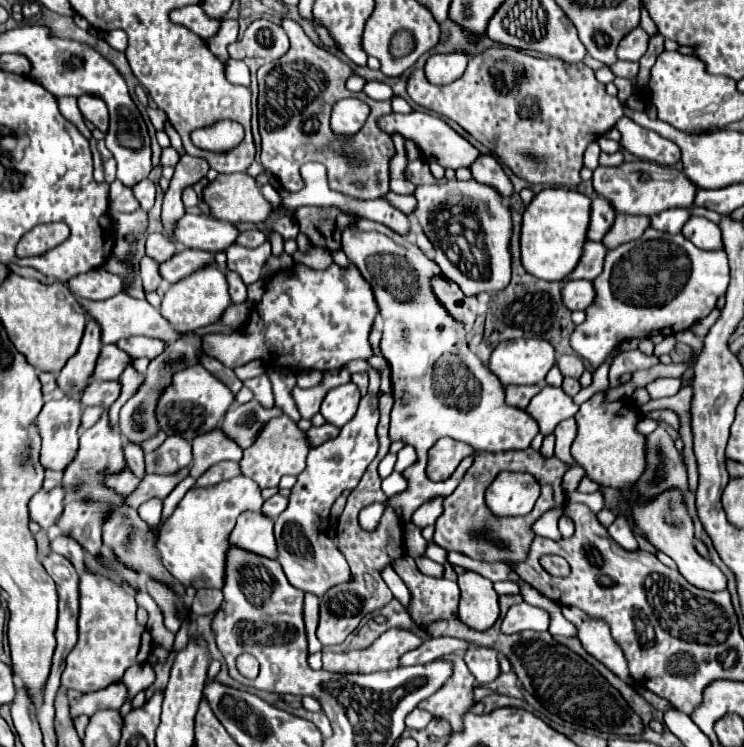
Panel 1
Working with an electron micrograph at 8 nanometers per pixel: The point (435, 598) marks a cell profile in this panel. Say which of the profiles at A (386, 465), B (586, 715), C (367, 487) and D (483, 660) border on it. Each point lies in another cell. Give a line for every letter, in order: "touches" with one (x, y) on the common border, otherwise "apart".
A: apart
B: touches (440, 619)
C: touches (397, 559)
D: apart

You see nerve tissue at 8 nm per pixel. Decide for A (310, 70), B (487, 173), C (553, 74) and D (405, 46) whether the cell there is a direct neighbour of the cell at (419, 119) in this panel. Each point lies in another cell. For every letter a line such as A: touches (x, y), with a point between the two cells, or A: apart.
A: touches (380, 127)
B: touches (475, 161)
C: touches (438, 115)
D: apart

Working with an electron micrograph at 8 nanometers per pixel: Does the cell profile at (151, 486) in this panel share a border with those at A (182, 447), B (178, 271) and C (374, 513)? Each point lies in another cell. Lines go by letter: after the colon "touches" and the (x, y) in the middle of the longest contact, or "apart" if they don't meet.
A: touches (167, 473)
B: apart
C: apart

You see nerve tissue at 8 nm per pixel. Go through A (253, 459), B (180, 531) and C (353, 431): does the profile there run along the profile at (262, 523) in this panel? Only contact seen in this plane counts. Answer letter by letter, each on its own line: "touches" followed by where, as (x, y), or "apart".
A: apart
B: touches (236, 521)
C: touches (275, 540)

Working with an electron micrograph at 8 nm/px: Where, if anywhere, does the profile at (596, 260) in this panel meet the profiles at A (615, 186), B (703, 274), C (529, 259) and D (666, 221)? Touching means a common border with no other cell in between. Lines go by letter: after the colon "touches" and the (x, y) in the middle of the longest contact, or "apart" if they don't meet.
A: apart
B: touches (602, 268)
C: touches (579, 260)
D: apart

